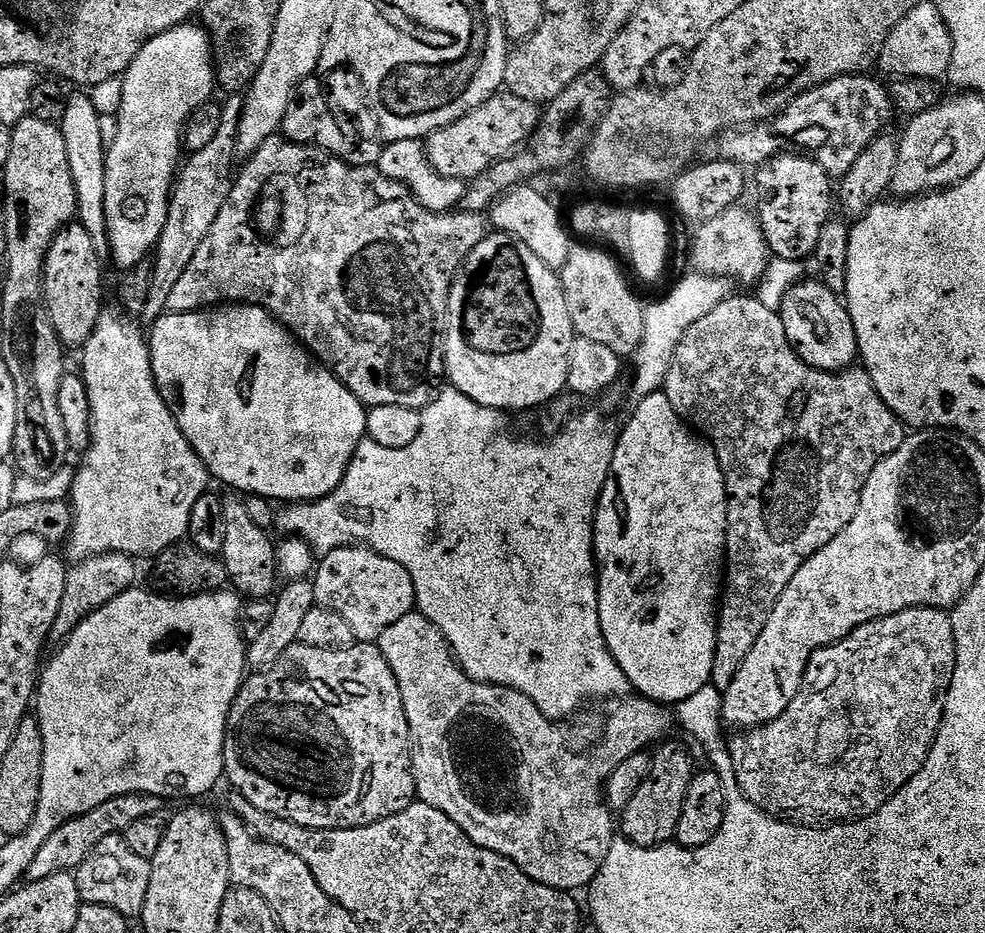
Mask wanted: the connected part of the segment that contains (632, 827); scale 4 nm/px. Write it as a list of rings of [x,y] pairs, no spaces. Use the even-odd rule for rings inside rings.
[[[665,743],[656,756],[656,765],[652,768],[652,777],[633,794],[624,808],[622,832],[627,839],[642,848],[663,846],[676,835],[676,827],[682,818],[688,787],[692,785],[694,767],[692,756],[680,744]]]

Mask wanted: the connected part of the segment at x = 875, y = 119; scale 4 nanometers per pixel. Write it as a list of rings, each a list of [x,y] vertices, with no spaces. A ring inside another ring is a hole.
[[[868,74],[835,76],[825,84],[819,84],[790,101],[783,115],[775,121],[774,125],[778,131],[788,132],[792,140],[800,140],[801,146],[804,147],[801,149],[820,163],[833,178],[842,178],[848,173],[850,166],[858,162],[858,154],[862,154],[869,142],[885,131],[884,123],[891,118],[892,112],[894,113],[894,103],[889,89],[885,85],[883,88],[878,81],[871,80],[870,77]]]

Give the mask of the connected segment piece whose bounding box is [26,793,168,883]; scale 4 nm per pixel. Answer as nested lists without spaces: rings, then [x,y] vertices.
[[[136,793],[108,799],[94,811],[68,820],[46,840],[38,854],[35,855],[30,864],[30,869],[27,870],[27,881],[32,883],[41,881],[42,878],[48,878],[52,874],[75,871],[80,867],[81,862],[95,851],[103,838],[123,834],[140,818],[161,815],[167,806],[167,801],[163,796]]]

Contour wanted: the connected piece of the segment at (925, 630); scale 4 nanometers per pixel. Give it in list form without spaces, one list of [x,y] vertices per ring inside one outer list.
[[[907,608],[893,616],[885,616],[882,620],[871,620],[869,624],[854,629],[843,642],[821,648],[812,655],[802,695],[793,700],[792,705],[777,720],[771,720],[769,724],[747,733],[748,741],[744,744],[744,753],[741,756],[739,753],[738,756],[739,791],[765,812],[771,812],[772,815],[789,822],[803,822],[808,826],[816,826],[821,822],[831,826],[837,822],[863,820],[865,816],[870,816],[889,804],[924,769],[924,764],[932,753],[932,745],[940,734],[940,725],[944,722],[944,709],[948,702],[948,690],[952,686],[952,676],[956,673],[956,637],[953,617],[945,609]]]

